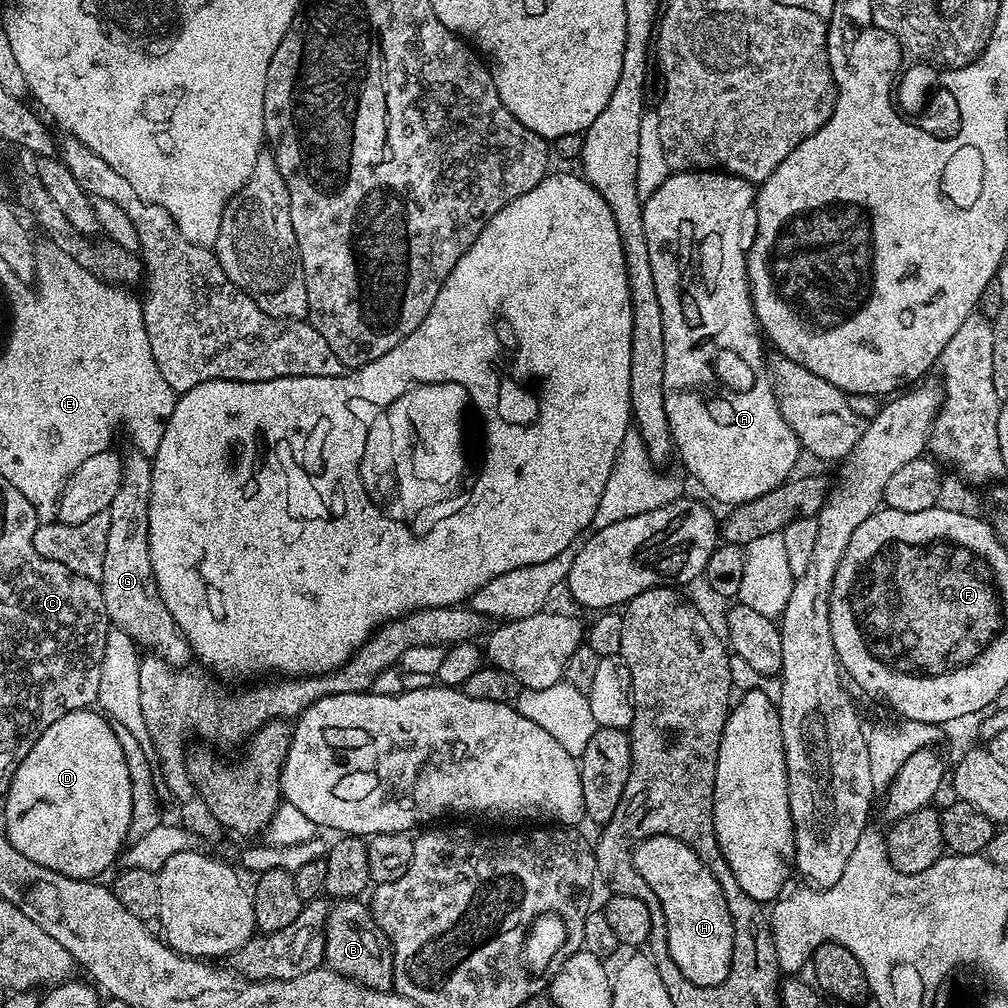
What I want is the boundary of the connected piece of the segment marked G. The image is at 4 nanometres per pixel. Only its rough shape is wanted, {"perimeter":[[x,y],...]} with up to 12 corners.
{"perimeter":[[123,457],[98,581],[111,627],[179,670],[150,566],[152,461]]}

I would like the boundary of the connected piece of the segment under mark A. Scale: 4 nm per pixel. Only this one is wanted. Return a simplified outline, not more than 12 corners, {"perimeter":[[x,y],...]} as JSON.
{"perimeter":[[751,180],[643,201],[675,455],[720,504],[800,439],[748,285]]}

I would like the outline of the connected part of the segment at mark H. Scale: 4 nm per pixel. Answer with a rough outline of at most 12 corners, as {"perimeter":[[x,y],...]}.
{"perimeter":[[684,840],[637,841],[632,865],[699,988],[721,985],[734,928],[721,884]]}

